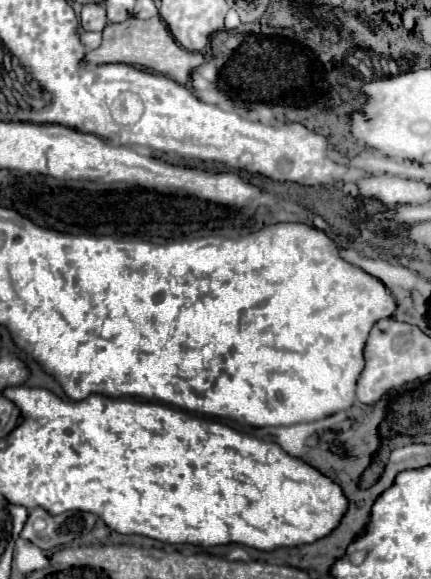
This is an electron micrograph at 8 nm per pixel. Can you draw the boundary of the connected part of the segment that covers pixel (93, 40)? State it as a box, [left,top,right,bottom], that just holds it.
[80,32,102,50]

